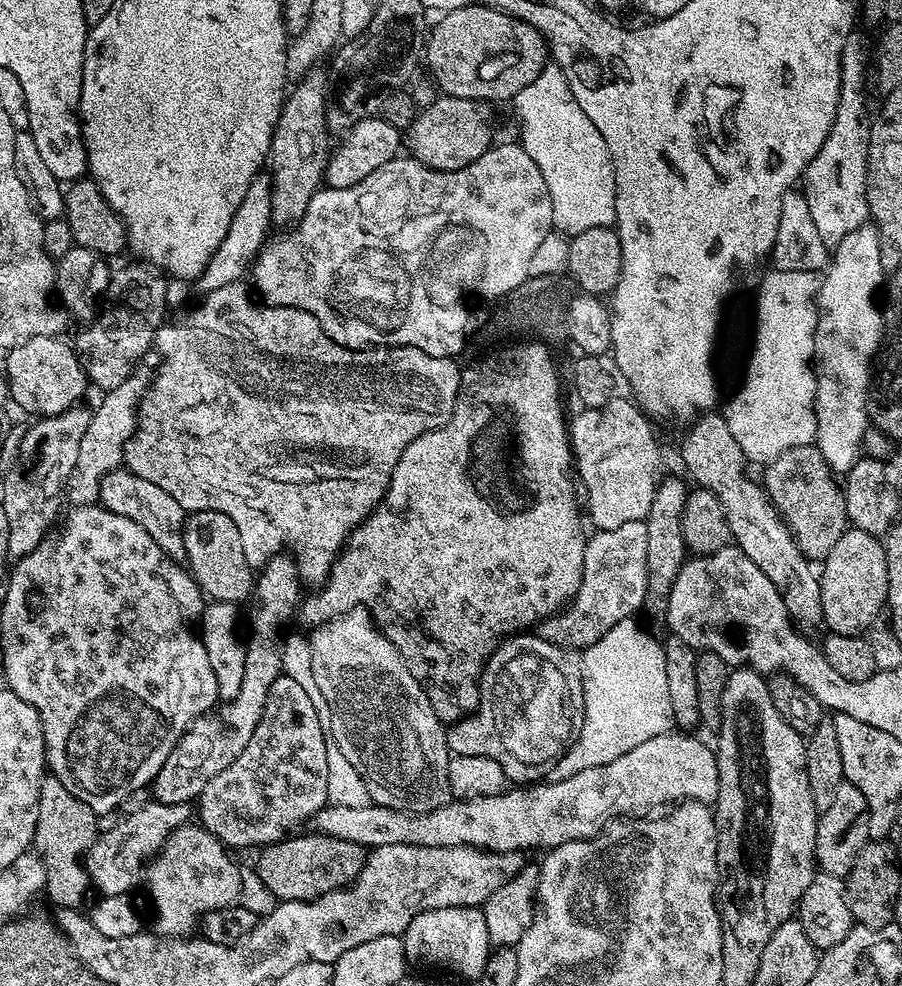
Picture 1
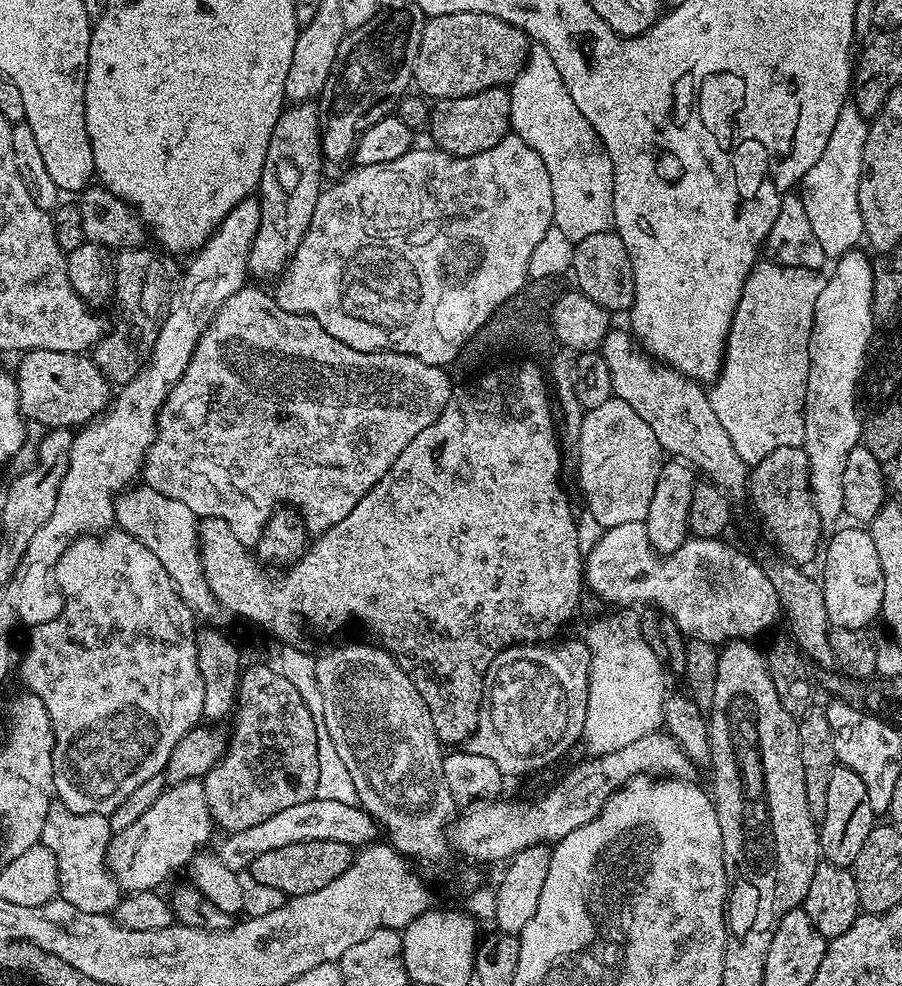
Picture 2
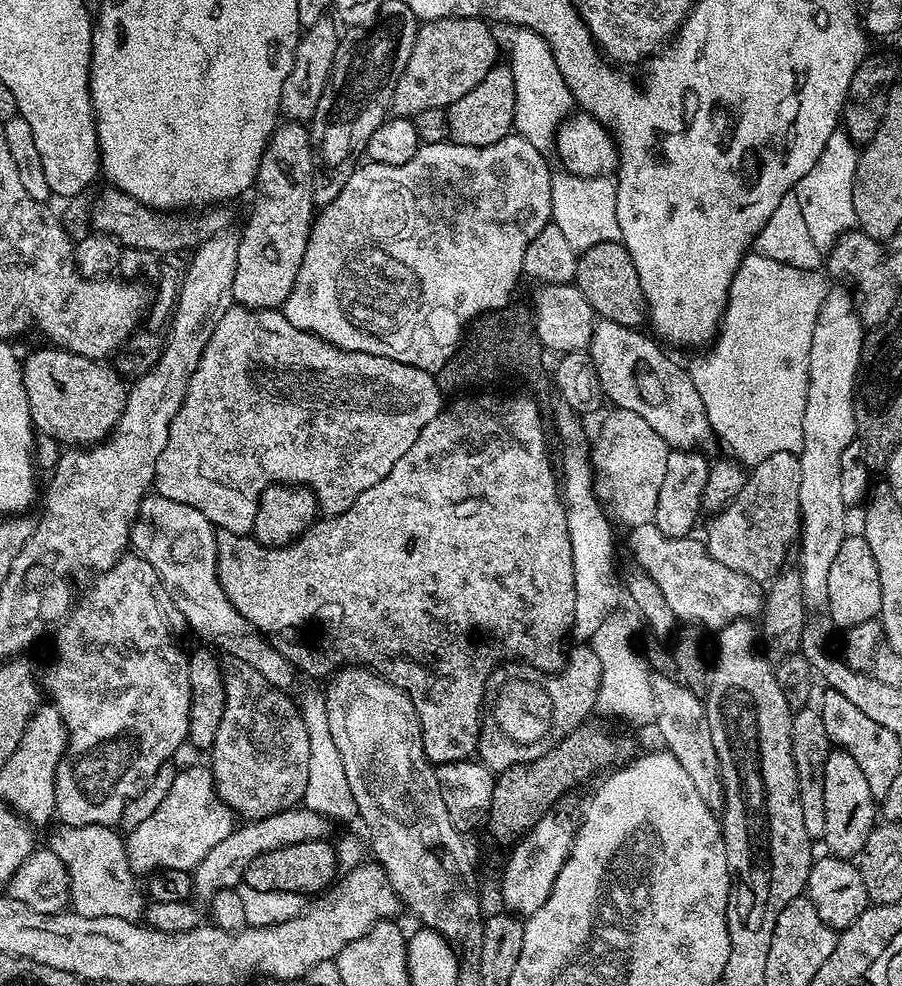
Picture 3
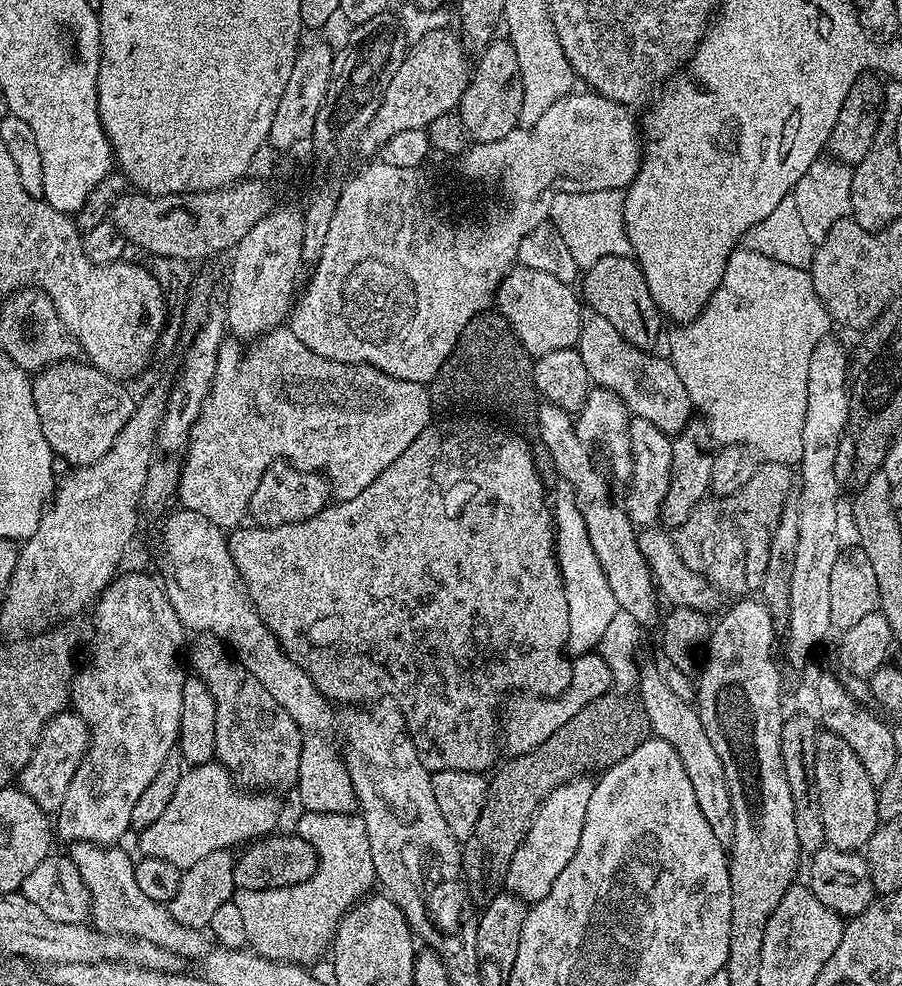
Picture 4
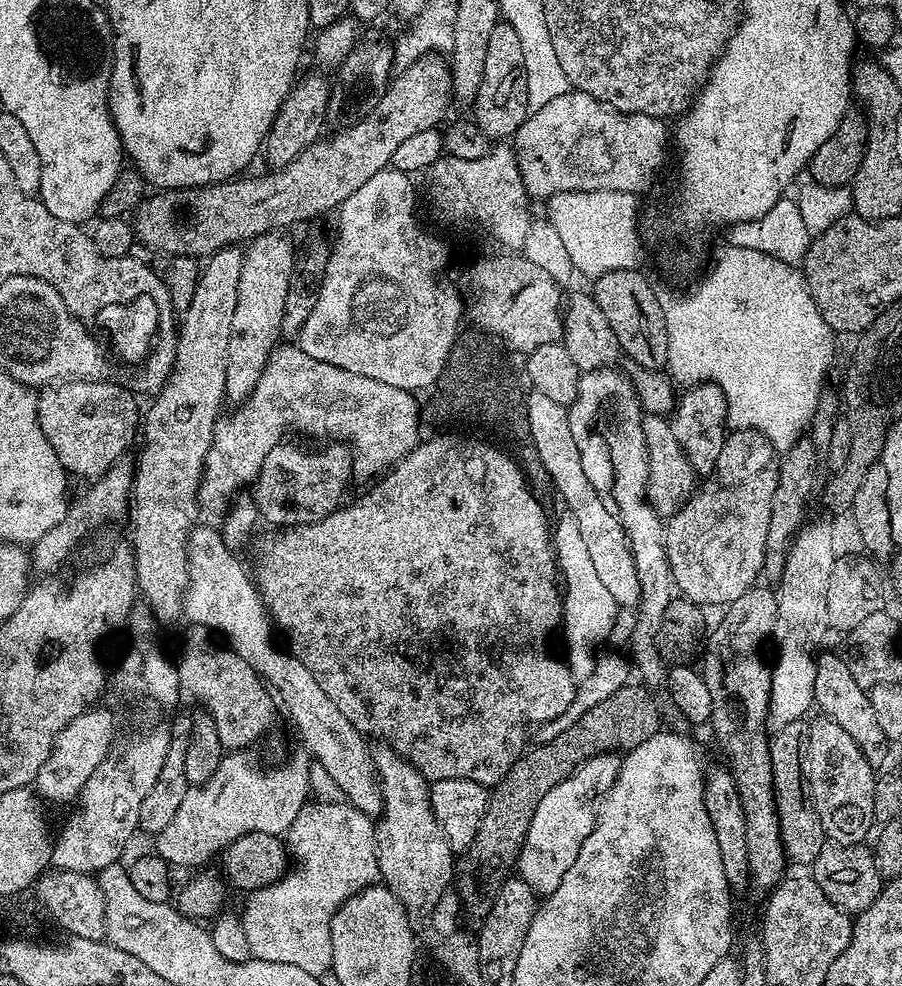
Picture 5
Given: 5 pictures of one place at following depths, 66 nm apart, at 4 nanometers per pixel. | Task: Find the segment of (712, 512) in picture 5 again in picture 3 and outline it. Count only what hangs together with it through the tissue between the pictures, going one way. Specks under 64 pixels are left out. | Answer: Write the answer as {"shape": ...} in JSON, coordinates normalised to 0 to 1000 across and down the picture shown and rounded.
{"shape":[[[880,458],[854,460],[845,470],[828,480],[823,497],[799,519],[793,520],[785,531],[785,541],[778,544],[778,551],[786,562],[800,574],[809,574],[818,582],[839,590],[855,589],[856,585],[870,575],[874,559],[879,559],[887,543],[887,465]]]}

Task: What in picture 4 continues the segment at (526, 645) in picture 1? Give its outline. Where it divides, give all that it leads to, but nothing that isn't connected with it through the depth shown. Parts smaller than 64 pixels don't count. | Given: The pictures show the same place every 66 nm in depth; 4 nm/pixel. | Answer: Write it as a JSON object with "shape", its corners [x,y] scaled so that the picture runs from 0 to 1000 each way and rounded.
{"shape":[[[657,659],[640,664],[634,669],[634,687],[632,688],[632,696],[615,708],[604,709],[595,718],[590,718],[585,722],[585,718],[581,714],[576,714],[563,727],[557,730],[557,755],[564,759],[564,764],[575,765],[578,763],[586,763],[592,761],[601,753],[605,753],[605,748],[610,748],[610,744],[614,744],[614,740],[619,740],[619,736],[627,736],[627,732],[632,732],[632,728],[636,728],[636,724],[641,724],[641,720],[645,720],[645,716],[654,716],[654,712],[659,712],[659,708],[667,708],[673,702],[680,701],[678,681],[676,675],[666,667],[664,660]]]}

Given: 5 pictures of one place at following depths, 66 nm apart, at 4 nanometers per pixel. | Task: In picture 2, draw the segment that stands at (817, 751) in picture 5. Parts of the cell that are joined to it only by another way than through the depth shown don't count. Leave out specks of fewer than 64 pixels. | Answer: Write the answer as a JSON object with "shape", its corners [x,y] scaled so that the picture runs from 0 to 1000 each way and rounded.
{"shape":[[[929,777],[920,785],[920,798],[916,804],[916,830],[907,833],[909,867],[915,873],[930,880],[943,881],[951,870],[951,862],[960,855],[965,842],[972,835],[973,825],[965,822],[960,796],[947,781]]]}

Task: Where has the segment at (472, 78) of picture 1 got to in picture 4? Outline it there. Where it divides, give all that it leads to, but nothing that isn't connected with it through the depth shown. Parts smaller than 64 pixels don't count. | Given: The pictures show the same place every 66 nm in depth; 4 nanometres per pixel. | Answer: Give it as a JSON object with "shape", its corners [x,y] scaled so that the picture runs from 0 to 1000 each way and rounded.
{"shape":[[[496,27],[483,29],[458,44],[449,53],[446,67],[441,67],[441,75],[437,75],[437,79],[432,79],[432,87],[428,87],[428,95],[424,99],[424,108],[419,108],[419,116],[415,116],[410,128],[398,140],[398,149],[401,148],[406,153],[416,155],[428,144],[432,144],[437,136],[446,136],[446,132],[473,131],[481,120],[509,111],[510,100],[523,79],[524,70],[521,68],[521,61],[519,65],[521,53],[513,40],[504,31],[501,31],[502,33],[499,31]]]}

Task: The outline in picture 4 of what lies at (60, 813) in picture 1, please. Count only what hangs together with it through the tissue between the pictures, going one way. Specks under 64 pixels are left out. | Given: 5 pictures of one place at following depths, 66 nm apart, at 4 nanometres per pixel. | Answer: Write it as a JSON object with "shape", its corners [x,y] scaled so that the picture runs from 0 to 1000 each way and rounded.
{"shape":[[[84,854],[79,857],[78,867],[82,878],[86,878],[86,886],[91,886],[91,895],[95,895],[95,903],[102,912],[101,932],[112,942],[123,943],[134,949],[144,949],[149,953],[157,953],[162,957],[172,957],[183,966],[200,970],[222,970],[231,957],[216,941],[202,939],[202,935],[193,935],[181,917],[173,917],[162,911],[161,905],[153,900],[149,890],[149,872],[133,861],[133,858],[113,856],[95,856]]]}

